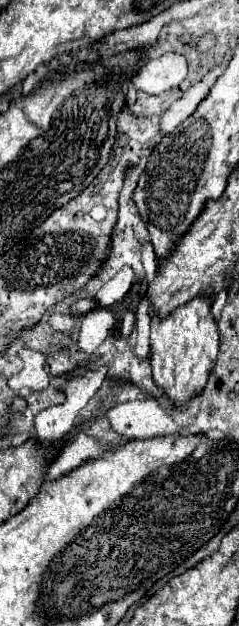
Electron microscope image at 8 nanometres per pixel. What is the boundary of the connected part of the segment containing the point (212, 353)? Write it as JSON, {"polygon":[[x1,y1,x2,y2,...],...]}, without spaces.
{"polygon":[[198,296,188,304,174,310,168,318,152,316,150,332,150,364,154,384,174,402,184,406,192,398,200,396,208,384,212,368,218,358,218,328,210,314,212,302,206,296]]}

